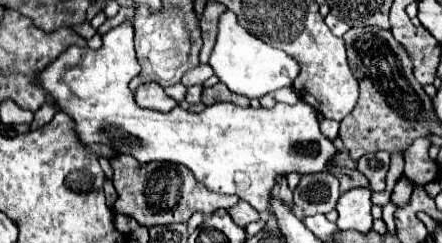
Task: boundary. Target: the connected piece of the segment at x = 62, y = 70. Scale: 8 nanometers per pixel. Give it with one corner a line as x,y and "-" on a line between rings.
126,20
120,26
114,26
112,30
102,34
102,46
98,50
92,50
88,46
70,46
38,76
38,82
58,104
58,108
74,118
78,138
84,144
108,144
120,154
134,156
138,162
166,160
184,164
192,170
196,180
206,184
206,188
210,188
212,192
236,194
262,214
268,212
270,190
278,174
322,172
338,154
334,142
322,134
316,110
302,100
298,100
294,106
276,104
270,110
252,106
243,108
228,102
218,102
204,108
202,112
188,112
182,106
170,112
158,112
136,104
128,82
138,74
140,64
134,50
134,26
130,20

